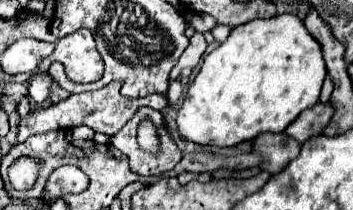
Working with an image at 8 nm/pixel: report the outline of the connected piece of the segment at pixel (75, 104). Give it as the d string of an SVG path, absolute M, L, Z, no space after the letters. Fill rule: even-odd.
M111 81L109 85L97 89L97 91L89 91L89 93L79 93L79 95L71 95L65 101L59 101L57 105L51 105L47 109L35 109L29 115L21 117L19 121L19 129L17 129L17 139L25 141L27 137L35 135L35 133L45 133L51 129L73 129L77 125L87 125L93 127L93 131L97 133L105 133L105 135L115 135L135 113L139 107L151 107L161 111L167 105L167 97L159 97L159 95L151 95L151 97L143 97L143 99L127 99L119 93L121 83L119 81Z

